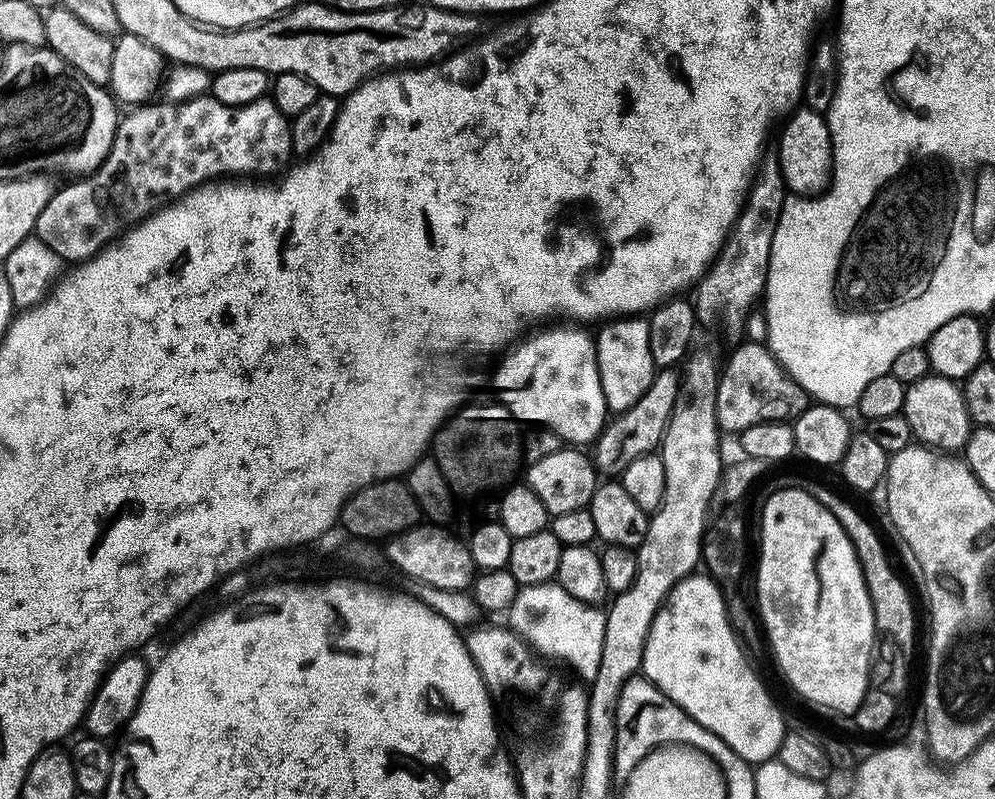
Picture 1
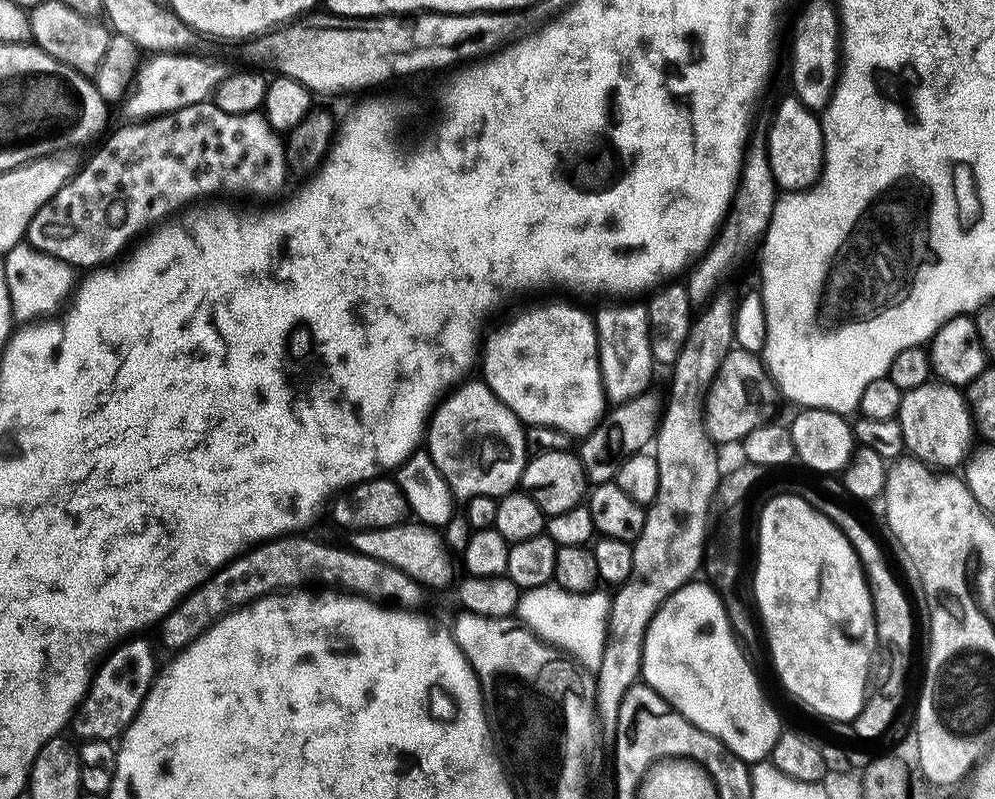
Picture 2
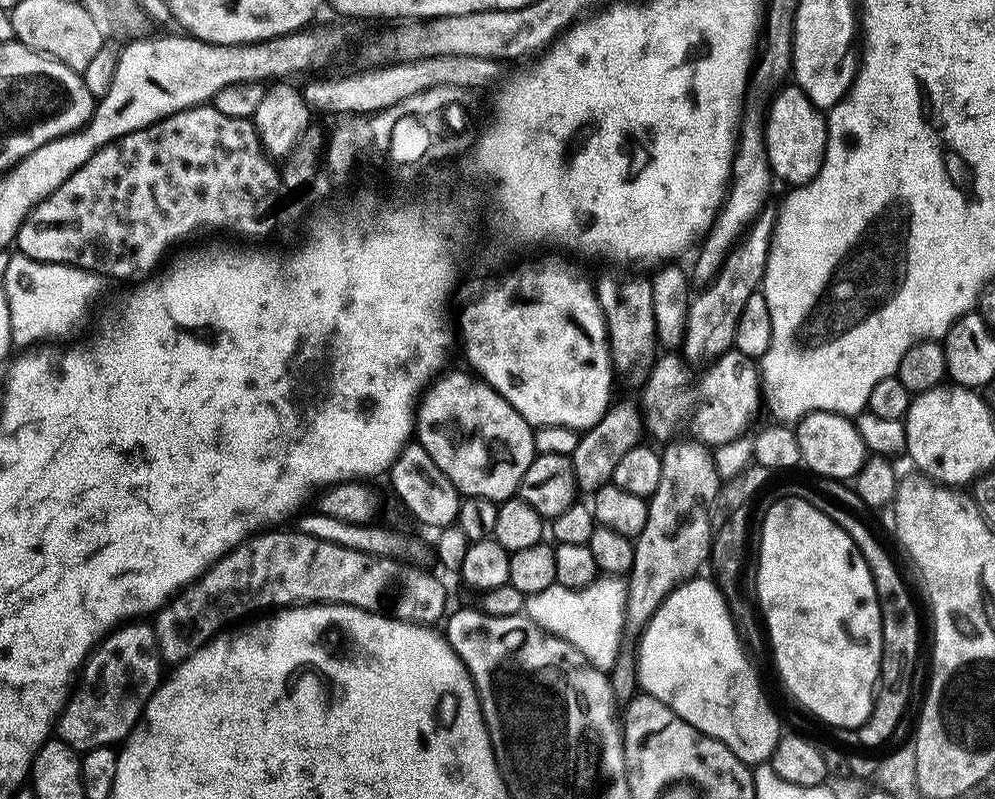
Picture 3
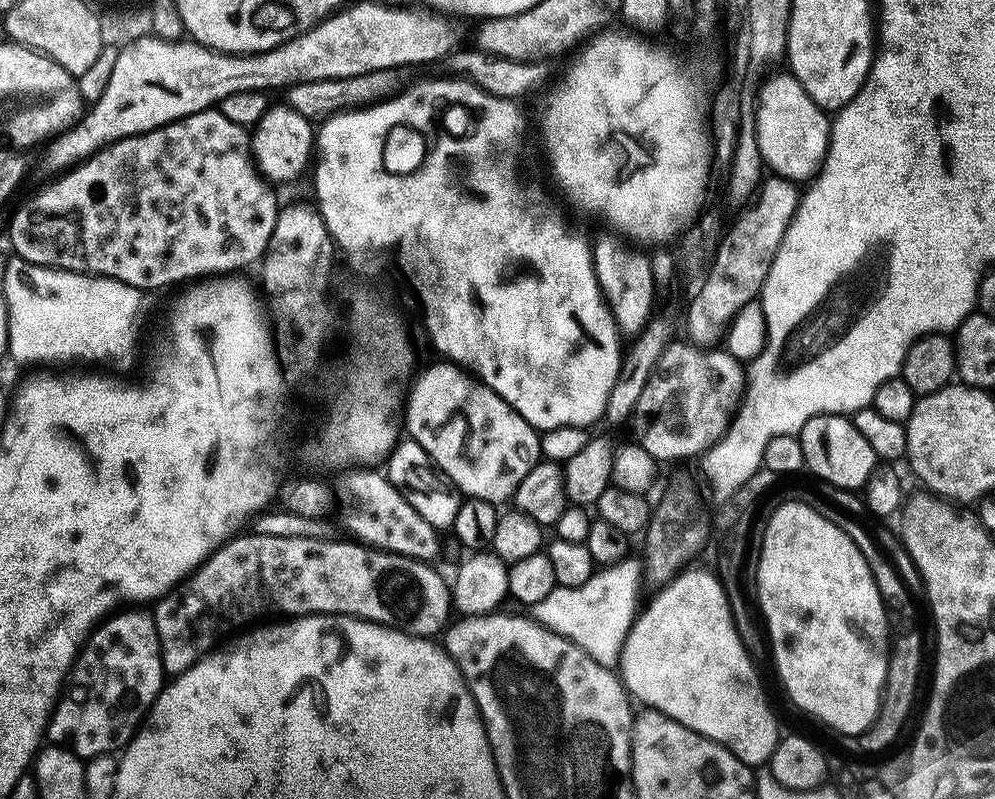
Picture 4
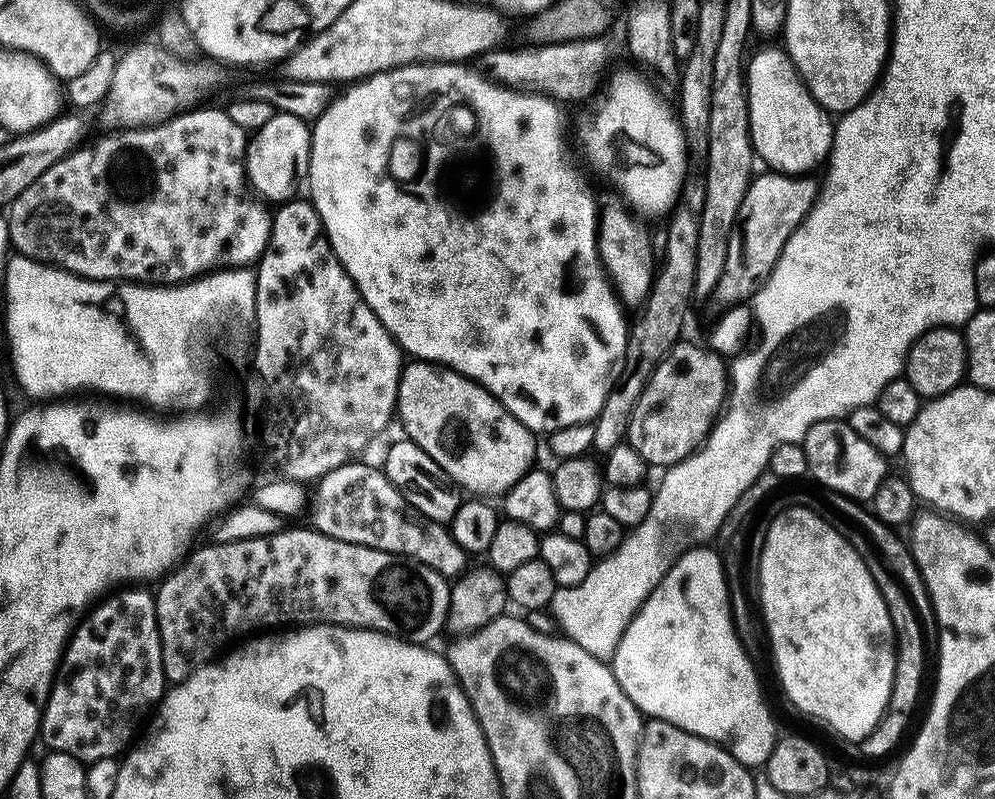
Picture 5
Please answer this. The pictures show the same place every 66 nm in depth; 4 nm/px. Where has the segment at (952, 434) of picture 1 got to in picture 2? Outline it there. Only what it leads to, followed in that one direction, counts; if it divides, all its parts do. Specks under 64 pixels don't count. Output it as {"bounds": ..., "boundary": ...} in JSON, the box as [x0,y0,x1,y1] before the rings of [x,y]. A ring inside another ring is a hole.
{"bounds":[898,382,974,469],"boundary":[[[929,382],[905,392],[898,419],[902,426],[905,449],[915,459],[933,469],[959,469],[973,451],[974,417],[965,393],[959,387],[943,382]]]}

